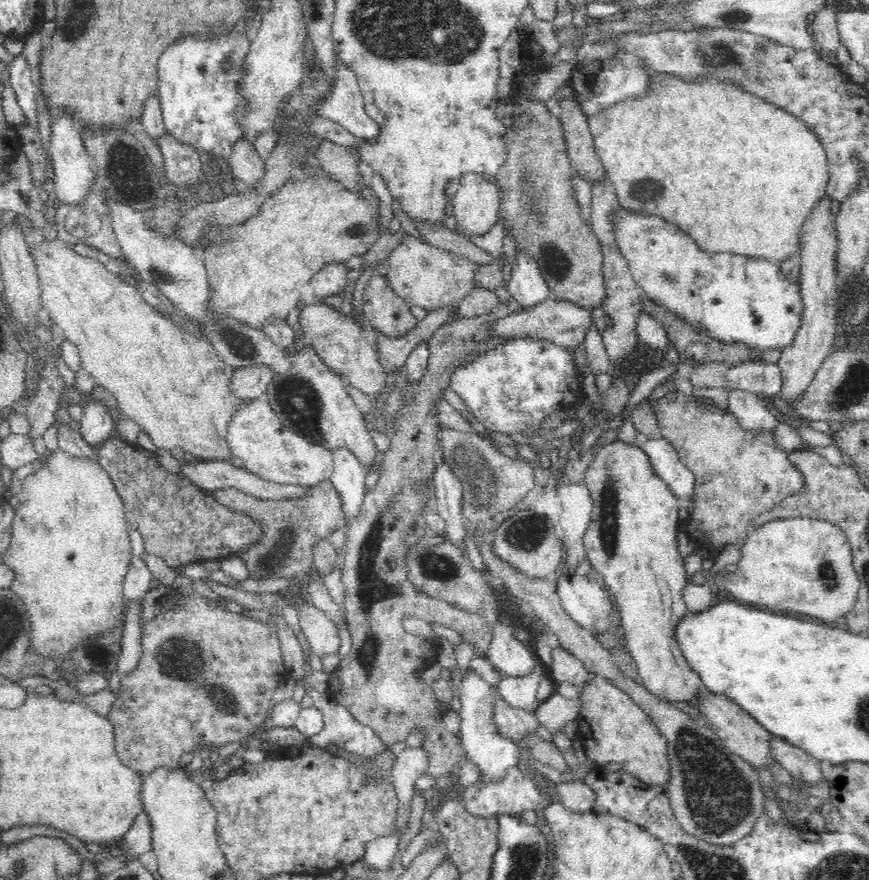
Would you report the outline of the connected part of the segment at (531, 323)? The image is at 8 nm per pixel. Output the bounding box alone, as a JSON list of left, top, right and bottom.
[488,296,596,352]

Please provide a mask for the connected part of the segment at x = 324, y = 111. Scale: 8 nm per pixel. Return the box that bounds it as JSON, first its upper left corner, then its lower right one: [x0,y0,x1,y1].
[314,62,380,141]

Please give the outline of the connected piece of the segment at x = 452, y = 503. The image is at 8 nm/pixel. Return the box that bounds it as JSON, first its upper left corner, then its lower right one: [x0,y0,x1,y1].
[431,457,467,553]

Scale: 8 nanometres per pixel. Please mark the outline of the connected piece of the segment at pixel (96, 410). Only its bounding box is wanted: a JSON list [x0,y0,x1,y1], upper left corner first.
[79,395,115,447]

